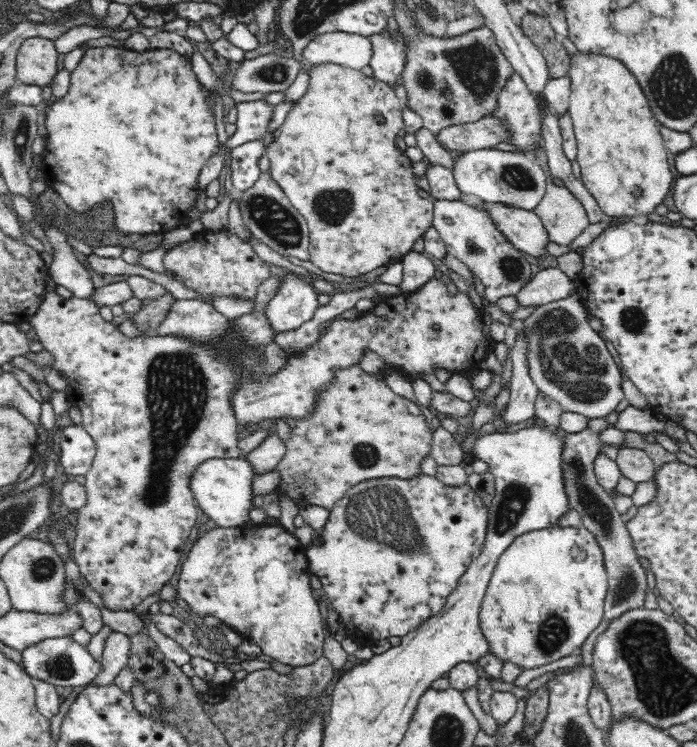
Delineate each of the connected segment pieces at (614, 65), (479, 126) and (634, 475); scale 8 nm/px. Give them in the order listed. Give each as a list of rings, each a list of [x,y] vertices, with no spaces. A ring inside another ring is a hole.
[[[576,54],[567,73],[571,78],[569,113],[577,146],[575,159],[580,165],[580,179],[595,198],[602,212],[611,219],[646,216],[662,206],[674,186],[668,152],[658,131],[658,122],[644,93],[634,78],[617,60],[606,56]]]
[[[481,118],[469,124],[446,126],[433,133],[434,140],[442,148],[453,151],[480,150],[490,148],[505,139],[504,129],[493,118]]]
[[[625,447],[619,450],[615,464],[622,478],[634,484],[648,482],[654,478],[653,460],[644,449]]]

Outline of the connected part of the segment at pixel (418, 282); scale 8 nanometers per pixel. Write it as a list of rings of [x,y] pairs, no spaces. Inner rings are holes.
[[[412,250],[401,259],[403,264],[402,282],[396,286],[399,294],[411,293],[422,286],[422,283],[428,282],[430,277],[434,277],[434,265],[422,253]]]

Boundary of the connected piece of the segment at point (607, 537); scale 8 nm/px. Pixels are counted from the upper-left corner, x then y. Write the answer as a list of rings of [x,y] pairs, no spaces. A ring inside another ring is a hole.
[[[606,416],[587,418],[584,430],[577,434],[567,434],[567,449],[562,456],[570,505],[581,516],[580,526],[594,537],[595,543],[602,551],[603,567],[608,580],[600,619],[600,624],[604,626],[612,624],[616,618],[620,618],[626,612],[644,608],[646,596],[651,590],[648,586],[648,571],[642,566],[642,556],[636,549],[634,537],[628,531],[624,518],[616,511],[613,496],[606,494],[603,488],[598,486],[595,477],[595,461],[598,456],[597,449],[600,448],[600,436],[610,428],[615,428],[615,422],[612,423]]]

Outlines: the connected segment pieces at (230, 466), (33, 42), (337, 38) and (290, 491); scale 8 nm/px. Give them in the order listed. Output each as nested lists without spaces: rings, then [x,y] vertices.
[[[222,458],[214,460],[206,460],[202,462],[201,466],[198,466],[198,470],[192,478],[192,486],[190,486],[194,498],[196,498],[195,504],[202,510],[202,514],[208,518],[209,522],[213,524],[215,528],[222,529],[244,529],[246,524],[252,522],[252,510],[256,508],[256,493],[253,492],[253,476],[256,474],[254,468],[249,462],[243,460],[226,460]]]
[[[27,38],[15,54],[15,80],[22,84],[48,85],[57,72],[56,60],[56,49],[51,40]]]
[[[332,32],[310,42],[299,58],[310,64],[324,66],[341,66],[361,71],[369,66],[371,46],[364,36]]]
[[[360,367],[339,373],[334,385],[322,394],[312,420],[287,423],[292,429],[292,438],[286,442],[286,458],[278,464],[282,473],[282,484],[279,488],[280,492],[290,495],[302,506],[318,505],[330,509],[342,500],[353,486],[366,480],[418,478],[422,474],[422,464],[433,457],[434,430],[428,426],[422,408],[413,401],[393,393],[385,380],[378,381],[366,375]]]

